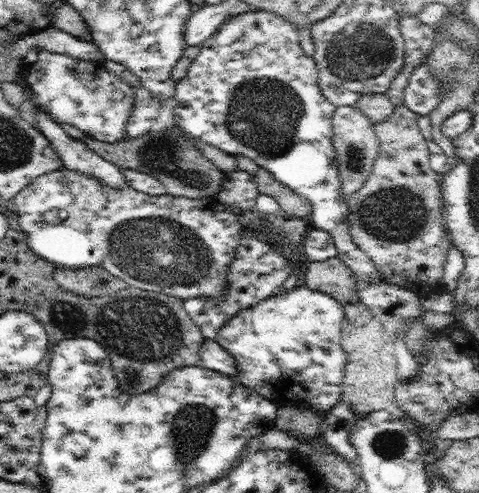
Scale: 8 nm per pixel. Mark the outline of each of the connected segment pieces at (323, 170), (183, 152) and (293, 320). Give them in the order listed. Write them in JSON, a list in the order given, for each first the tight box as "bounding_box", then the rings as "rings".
[{"bounding_box":[174,10,421,342],"rings":[[[252,10],[229,16],[192,60],[187,75],[175,83],[174,122],[192,136],[220,148],[235,157],[242,155],[257,162],[272,176],[311,202],[312,226],[332,235],[337,257],[352,270],[360,302],[383,322],[386,336],[394,342],[409,332],[410,322],[420,319],[421,299],[411,290],[384,282],[373,260],[353,241],[348,220],[348,196],[342,192],[342,181],[335,148],[332,142],[331,118],[335,106],[321,93],[318,67],[301,47],[298,27],[280,15],[266,10]]]},{"bounding_box":[84,128,225,199],"rings":[[[171,128],[158,132],[148,131],[136,138],[122,139],[115,143],[105,143],[96,139],[84,138],[84,142],[104,160],[114,163],[121,170],[136,170],[155,176],[168,194],[185,196],[189,199],[215,197],[221,189],[225,172],[202,155],[200,149],[186,135],[171,131]]]},{"bounding_box":[215,285,349,416],"rings":[[[304,285],[302,287],[295,287],[293,290],[284,290],[284,294],[282,295],[276,294],[275,296],[270,296],[270,298],[262,300],[260,304],[256,304],[256,306],[252,306],[252,308],[240,310],[240,312],[236,313],[226,324],[224,324],[224,326],[222,326],[222,328],[220,328],[215,342],[222,345],[225,350],[236,359],[237,369],[239,370],[237,382],[241,382],[244,386],[265,396],[266,399],[272,401],[277,407],[284,405],[303,407],[304,409],[313,411],[321,416],[325,411],[330,411],[332,408],[335,408],[342,396],[345,368],[349,361],[349,356],[342,350],[342,346],[340,346],[341,327],[343,326],[344,320],[344,308],[340,306],[338,300],[334,300],[332,296],[329,296],[324,292],[314,292],[314,290],[310,290],[310,288],[307,288]]]}]

